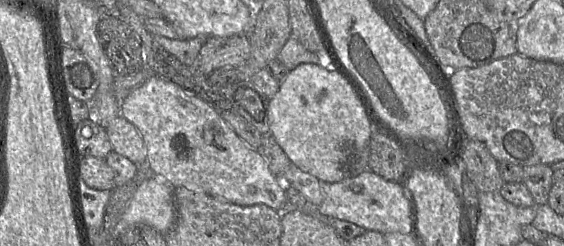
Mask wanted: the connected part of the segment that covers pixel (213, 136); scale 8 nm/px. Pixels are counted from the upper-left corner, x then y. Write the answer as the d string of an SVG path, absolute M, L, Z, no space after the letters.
M152 74L122 101L120 115L140 132L154 178L163 179L173 187L183 186L191 191L203 191L217 199L240 206L264 204L282 212L286 205L285 184L269 170L260 151L247 146L212 105L176 83Z

